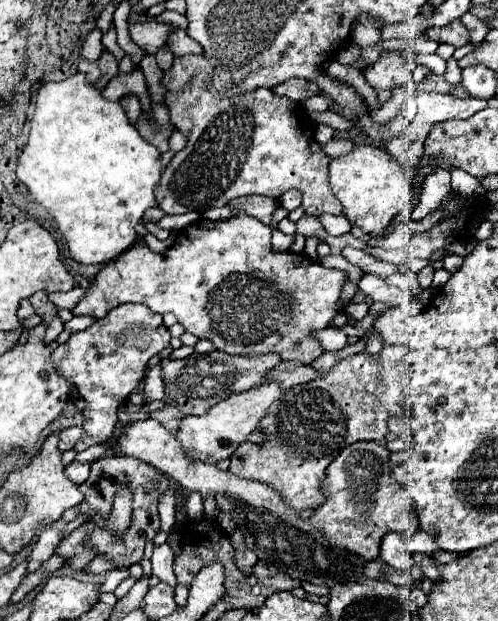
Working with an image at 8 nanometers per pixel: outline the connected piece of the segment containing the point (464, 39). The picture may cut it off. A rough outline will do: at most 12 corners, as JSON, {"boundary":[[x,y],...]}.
{"boundary":[[461,20],[443,28],[429,28],[425,36],[465,46],[469,32]]}

